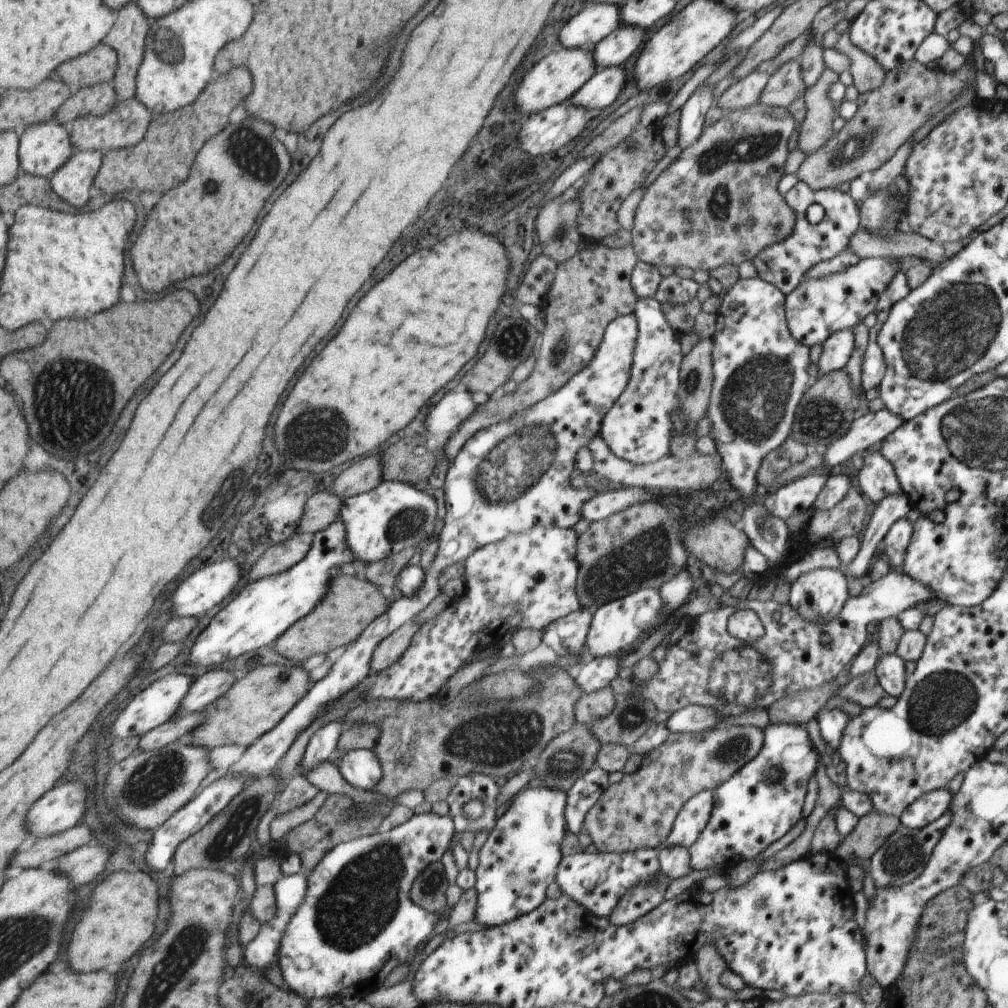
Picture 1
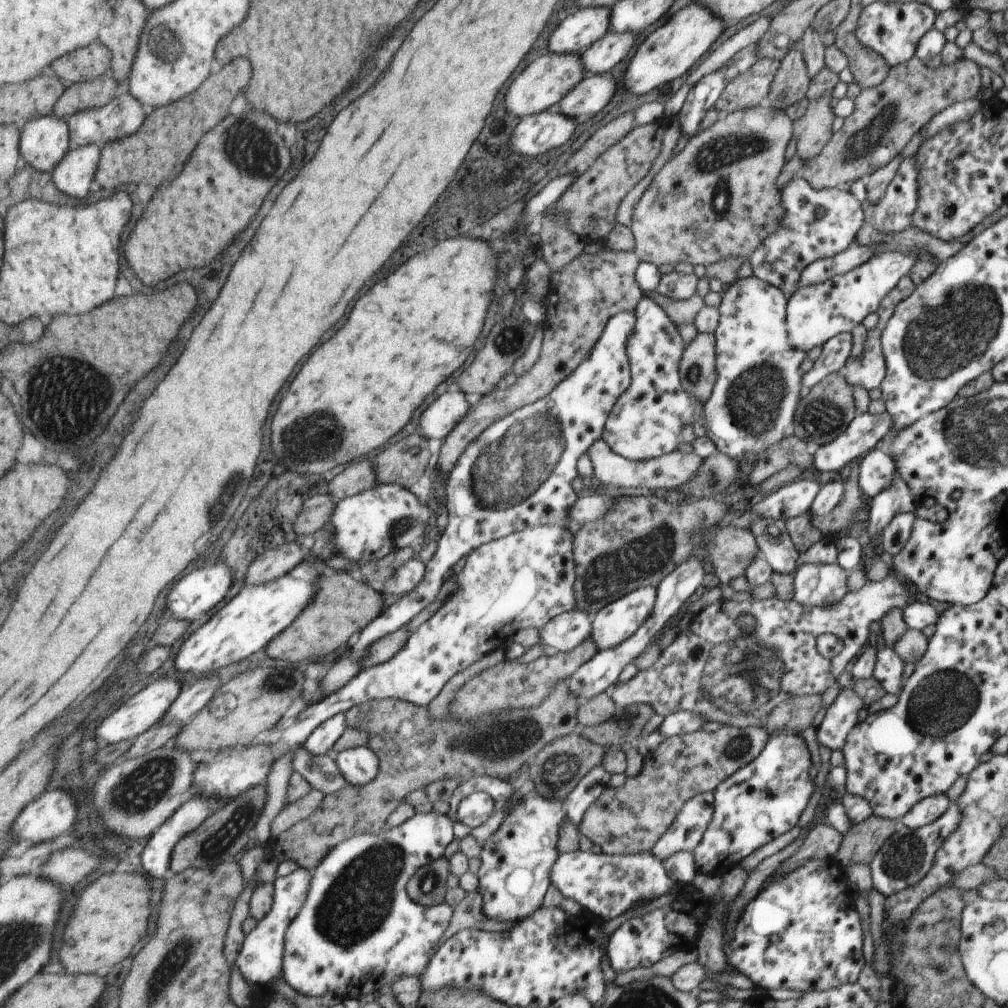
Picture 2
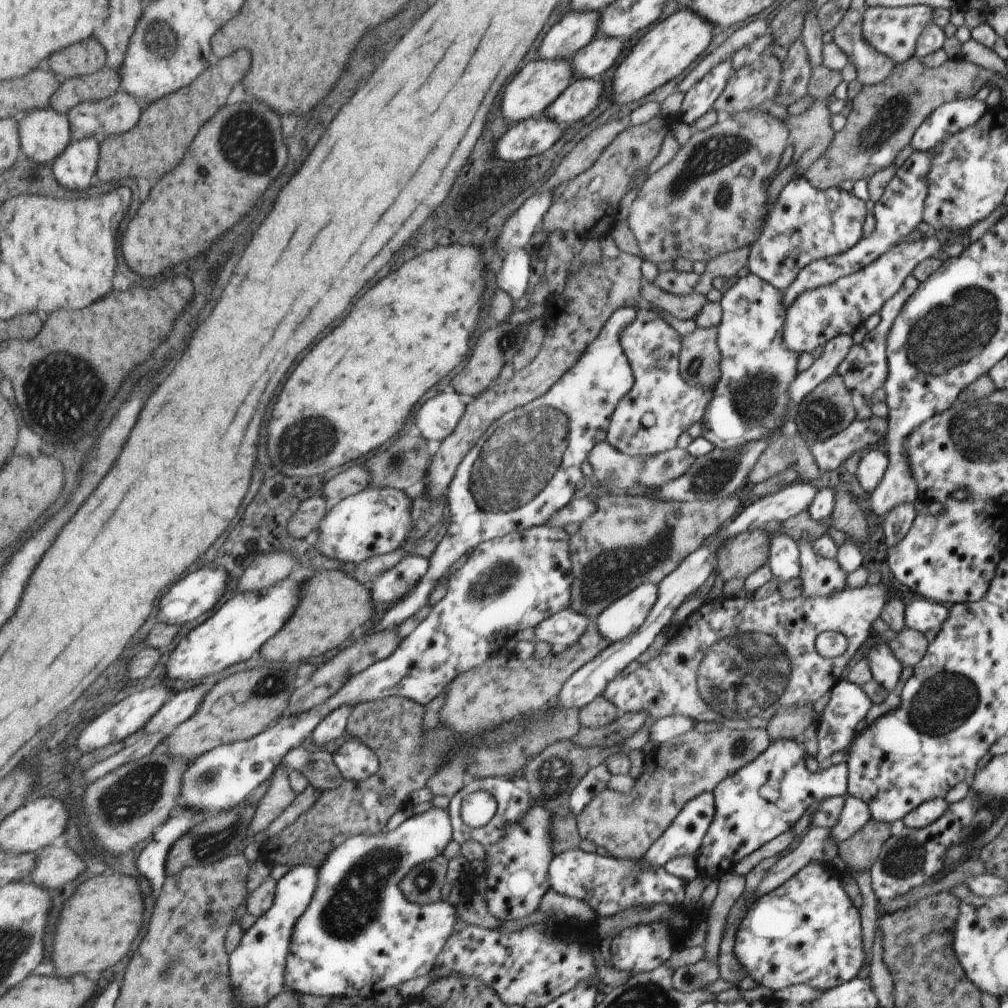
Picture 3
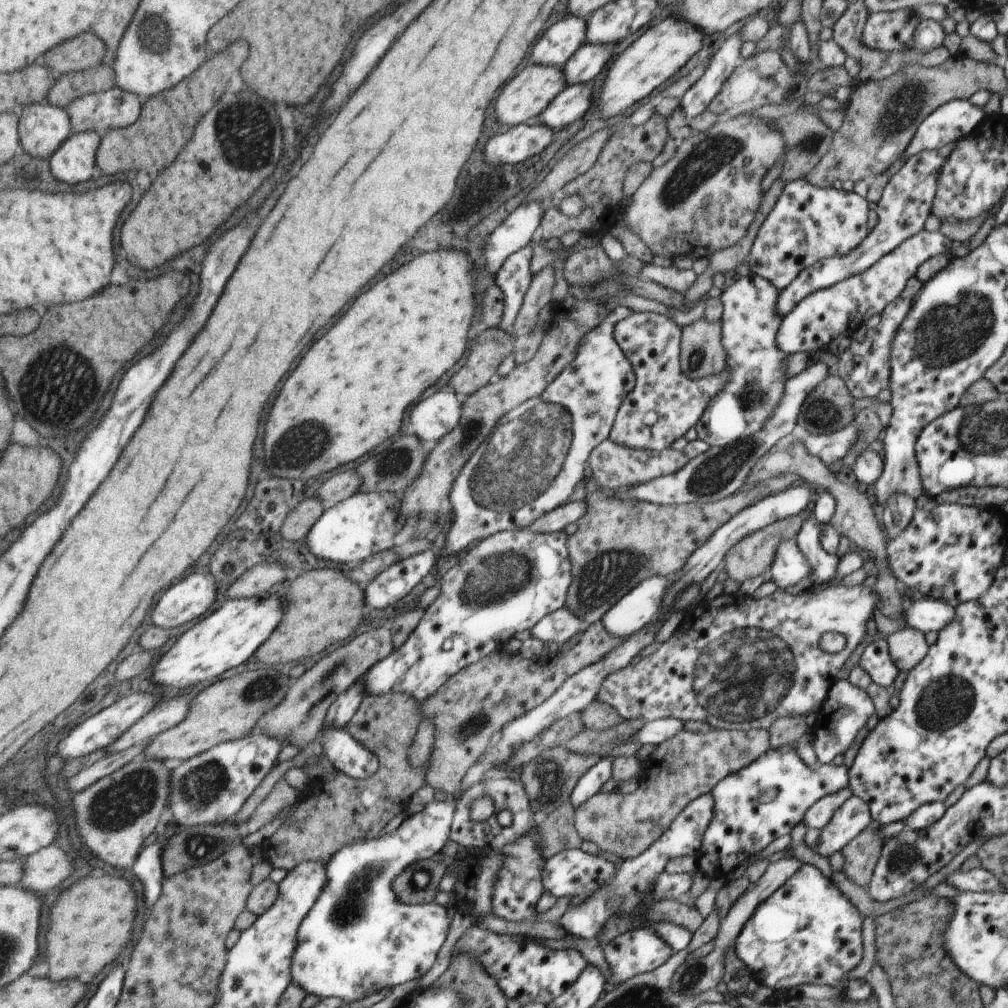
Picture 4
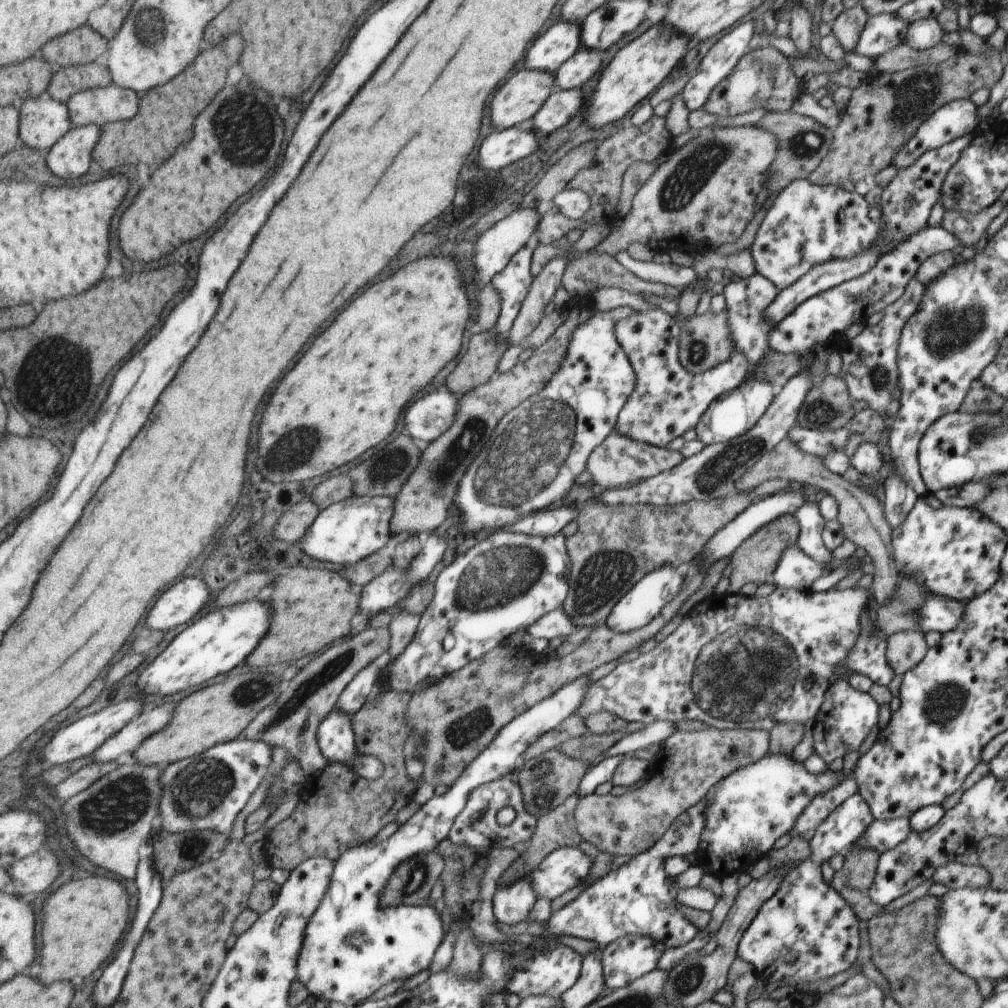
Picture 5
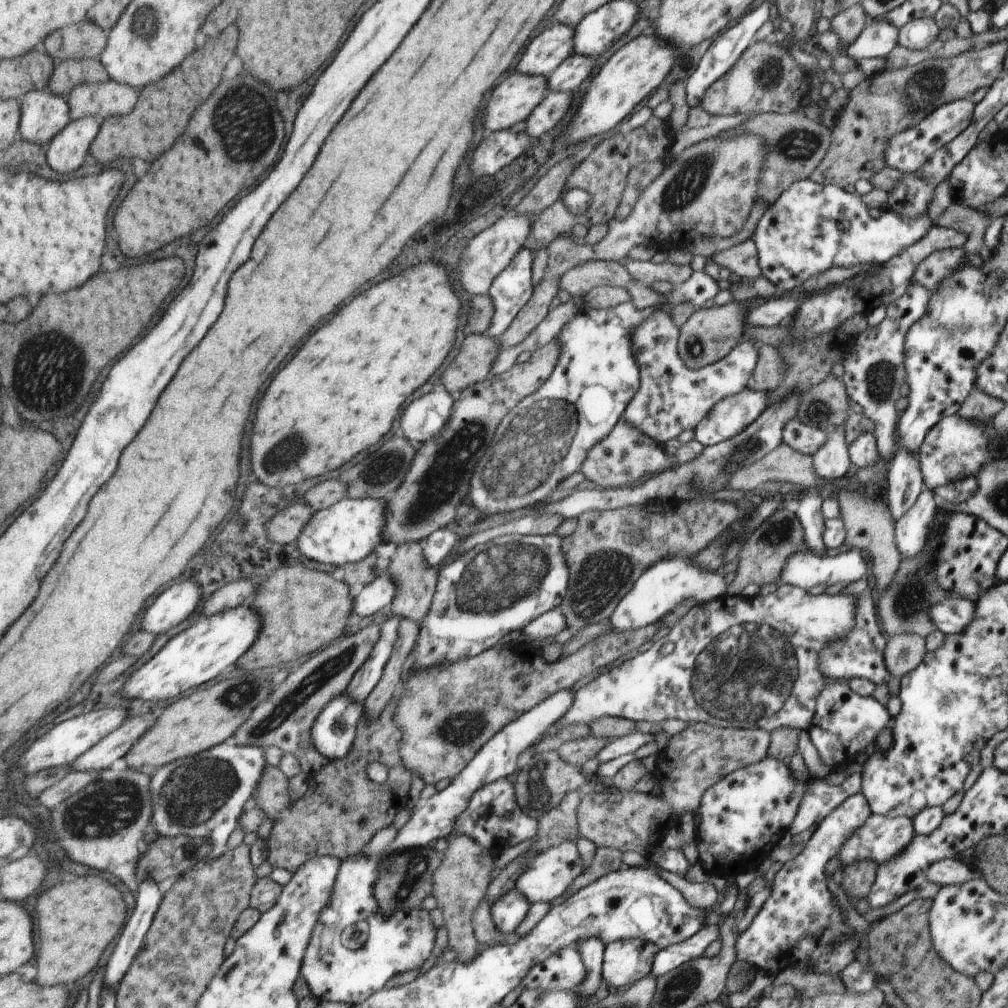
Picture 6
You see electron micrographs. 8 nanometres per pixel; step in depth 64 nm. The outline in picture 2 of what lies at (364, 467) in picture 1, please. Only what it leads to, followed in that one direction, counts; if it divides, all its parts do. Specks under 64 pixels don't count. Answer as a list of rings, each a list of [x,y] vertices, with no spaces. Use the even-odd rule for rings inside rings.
[[[373,460],[353,461],[351,465],[330,483],[330,494],[337,504],[345,498],[373,489],[377,482]]]

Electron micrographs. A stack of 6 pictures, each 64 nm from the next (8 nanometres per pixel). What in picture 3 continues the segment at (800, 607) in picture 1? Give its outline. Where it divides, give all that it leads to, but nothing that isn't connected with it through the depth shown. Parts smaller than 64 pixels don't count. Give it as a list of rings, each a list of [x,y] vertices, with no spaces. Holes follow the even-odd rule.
[[[808,534],[800,536],[797,544],[802,562],[801,596],[810,596],[810,598],[830,596],[830,594],[840,592],[847,587],[847,574],[842,571],[837,560],[818,556],[814,552],[814,541],[810,541]]]

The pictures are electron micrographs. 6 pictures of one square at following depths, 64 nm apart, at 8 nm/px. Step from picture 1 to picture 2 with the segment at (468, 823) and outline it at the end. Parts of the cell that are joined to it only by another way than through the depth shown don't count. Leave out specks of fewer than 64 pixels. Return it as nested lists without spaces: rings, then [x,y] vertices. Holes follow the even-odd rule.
[[[473,776],[465,779],[449,798],[450,810],[447,815],[455,820],[455,835],[461,840],[468,834],[471,834],[481,844],[501,825],[505,816],[513,809],[513,806],[505,812],[504,804],[506,800],[515,792],[512,785],[503,779],[497,779],[491,776]],[[475,792],[488,792],[494,799],[494,810],[492,814],[480,825],[472,828],[457,819],[456,811],[458,810],[461,800]]]

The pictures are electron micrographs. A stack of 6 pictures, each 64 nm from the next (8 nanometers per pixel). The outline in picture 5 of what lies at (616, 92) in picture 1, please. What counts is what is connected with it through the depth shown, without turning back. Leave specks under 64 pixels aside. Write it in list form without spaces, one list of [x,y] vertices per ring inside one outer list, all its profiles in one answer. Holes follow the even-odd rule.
[[[580,88],[572,90],[554,90],[547,103],[540,108],[539,112],[533,117],[534,128],[532,132],[536,134],[550,134],[556,128],[564,126],[570,122],[583,108],[583,97]]]

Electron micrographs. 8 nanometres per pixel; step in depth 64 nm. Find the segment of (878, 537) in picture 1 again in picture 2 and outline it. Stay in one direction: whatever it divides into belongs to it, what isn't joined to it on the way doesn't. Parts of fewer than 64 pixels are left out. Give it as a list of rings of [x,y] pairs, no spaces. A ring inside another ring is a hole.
[[[895,471],[893,483],[870,502],[867,533],[871,542],[883,534],[896,515],[912,513],[917,507],[910,485]]]

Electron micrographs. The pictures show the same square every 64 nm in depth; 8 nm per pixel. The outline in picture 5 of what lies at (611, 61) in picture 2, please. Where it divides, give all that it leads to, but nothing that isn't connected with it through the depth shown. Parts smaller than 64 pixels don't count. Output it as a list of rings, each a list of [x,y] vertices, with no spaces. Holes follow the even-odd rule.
[[[580,47],[579,50],[558,68],[554,73],[555,85],[562,90],[572,90],[576,86],[582,86],[592,78],[602,66],[602,60],[596,50],[586,50]]]

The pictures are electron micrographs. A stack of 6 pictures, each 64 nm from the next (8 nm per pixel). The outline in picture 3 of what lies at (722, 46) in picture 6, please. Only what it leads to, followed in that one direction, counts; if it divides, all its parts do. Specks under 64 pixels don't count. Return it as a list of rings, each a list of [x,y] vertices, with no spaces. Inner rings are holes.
[[[726,58],[722,63],[716,65],[708,74],[704,75],[702,80],[685,92],[681,105],[681,120],[690,128],[712,108],[714,101],[724,90],[728,79],[733,75],[731,59]]]

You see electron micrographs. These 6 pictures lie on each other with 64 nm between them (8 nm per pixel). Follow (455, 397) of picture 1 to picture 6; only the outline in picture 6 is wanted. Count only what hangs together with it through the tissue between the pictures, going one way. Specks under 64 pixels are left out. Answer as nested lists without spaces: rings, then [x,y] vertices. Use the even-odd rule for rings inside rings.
[[[436,384],[432,392],[420,396],[400,416],[400,431],[408,441],[425,443],[435,439],[450,422],[452,402],[447,389]]]

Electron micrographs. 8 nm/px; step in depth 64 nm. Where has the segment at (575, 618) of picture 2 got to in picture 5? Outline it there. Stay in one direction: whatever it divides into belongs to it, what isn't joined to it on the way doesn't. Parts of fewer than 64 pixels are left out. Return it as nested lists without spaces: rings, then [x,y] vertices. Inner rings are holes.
[[[562,608],[548,612],[543,619],[527,629],[528,638],[552,640],[553,638],[567,638],[576,630],[574,622]]]

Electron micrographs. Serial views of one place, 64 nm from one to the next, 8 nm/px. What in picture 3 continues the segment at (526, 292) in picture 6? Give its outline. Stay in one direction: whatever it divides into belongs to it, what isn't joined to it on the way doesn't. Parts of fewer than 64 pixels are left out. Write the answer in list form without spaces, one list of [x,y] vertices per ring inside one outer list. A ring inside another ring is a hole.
[[[524,249],[512,250],[503,256],[503,265],[497,276],[497,283],[500,289],[506,291],[513,300],[513,308],[517,302],[524,296],[530,284],[530,256],[524,252]]]

